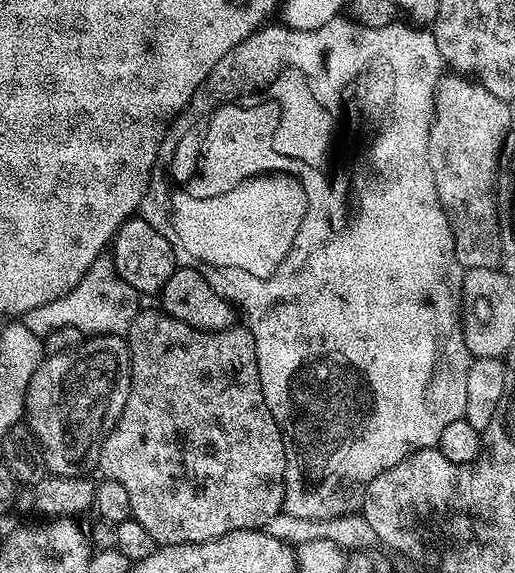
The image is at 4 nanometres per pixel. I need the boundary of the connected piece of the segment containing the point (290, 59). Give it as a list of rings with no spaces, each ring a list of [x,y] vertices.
[[[341,17],[322,25],[322,29],[310,29],[309,31],[295,31],[283,25],[265,25],[259,31],[255,31],[246,41],[234,45],[222,61],[214,65],[214,69],[206,77],[206,81],[194,93],[187,107],[171,120],[170,126],[164,132],[164,140],[158,149],[156,163],[152,167],[152,176],[148,182],[148,192],[144,194],[144,200],[140,202],[139,214],[154,229],[158,229],[170,241],[170,245],[176,254],[177,264],[181,267],[198,269],[206,281],[220,295],[225,295],[244,315],[248,318],[246,328],[253,335],[254,349],[257,355],[258,377],[262,381],[262,393],[266,397],[266,405],[277,422],[278,429],[284,438],[286,449],[286,473],[284,474],[284,505],[283,514],[290,517],[304,517],[306,519],[334,519],[343,515],[355,515],[363,508],[364,490],[378,477],[378,473],[386,473],[398,461],[406,458],[410,452],[421,449],[432,449],[437,446],[442,437],[446,425],[458,421],[466,413],[466,373],[470,369],[473,358],[468,354],[464,344],[464,334],[460,328],[460,313],[462,310],[462,281],[464,280],[465,268],[461,267],[454,253],[454,237],[452,226],[438,201],[438,189],[434,189],[434,173],[430,173],[430,125],[434,113],[434,101],[436,90],[442,76],[446,71],[446,64],[442,53],[438,53],[438,45],[434,41],[431,30],[415,29],[407,22],[397,21],[386,25],[382,29],[364,27],[361,23],[352,22],[351,18]]]

